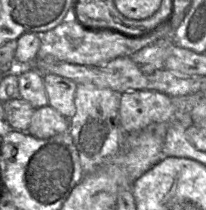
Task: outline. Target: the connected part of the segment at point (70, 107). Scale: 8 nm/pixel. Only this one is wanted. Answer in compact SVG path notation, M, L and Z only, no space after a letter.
M42 73L48 105L70 120L76 112L75 92L78 84L52 73Z

